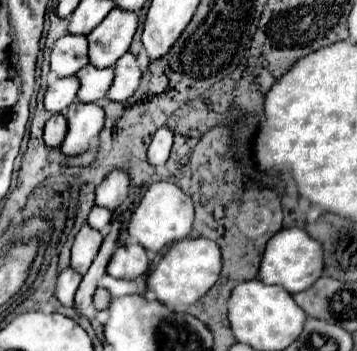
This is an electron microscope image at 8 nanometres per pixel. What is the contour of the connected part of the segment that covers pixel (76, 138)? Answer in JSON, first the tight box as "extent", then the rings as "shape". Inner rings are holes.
{"extent":[59,100,103,158],"shape":[[[75,100],[67,108],[65,118],[69,130],[59,150],[69,158],[79,156],[89,148],[91,140],[97,138],[103,130],[103,108],[99,108],[97,104],[83,104]]]}

